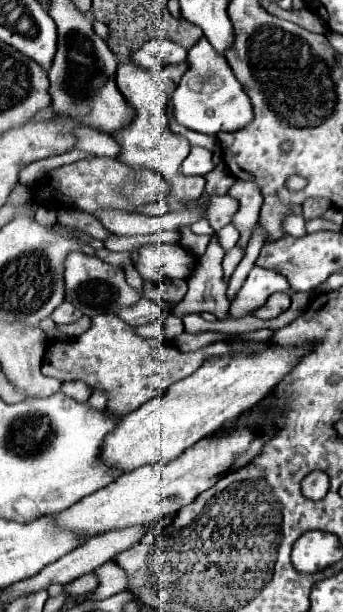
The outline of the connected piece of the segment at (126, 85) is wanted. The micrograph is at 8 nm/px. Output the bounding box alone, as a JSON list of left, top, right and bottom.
[114,62,214,206]

